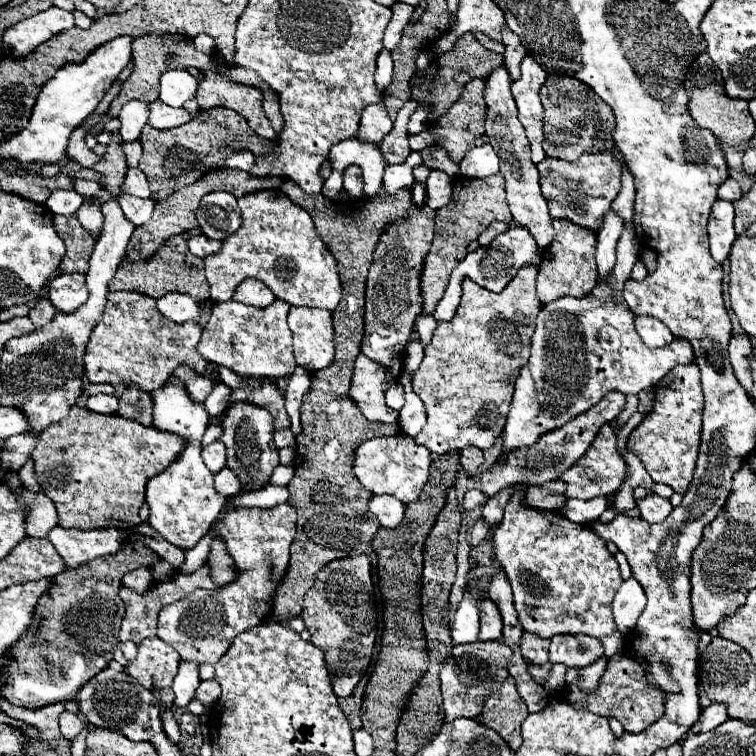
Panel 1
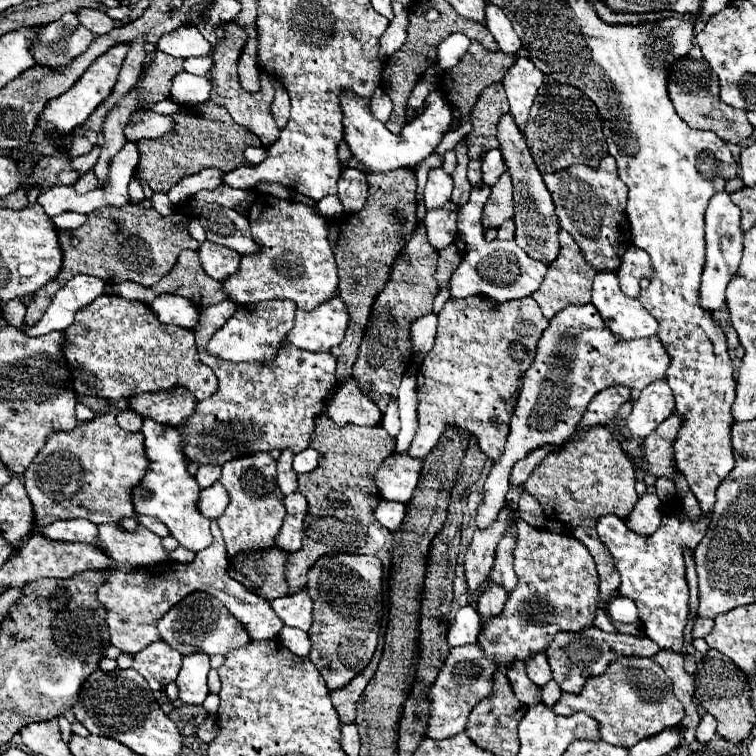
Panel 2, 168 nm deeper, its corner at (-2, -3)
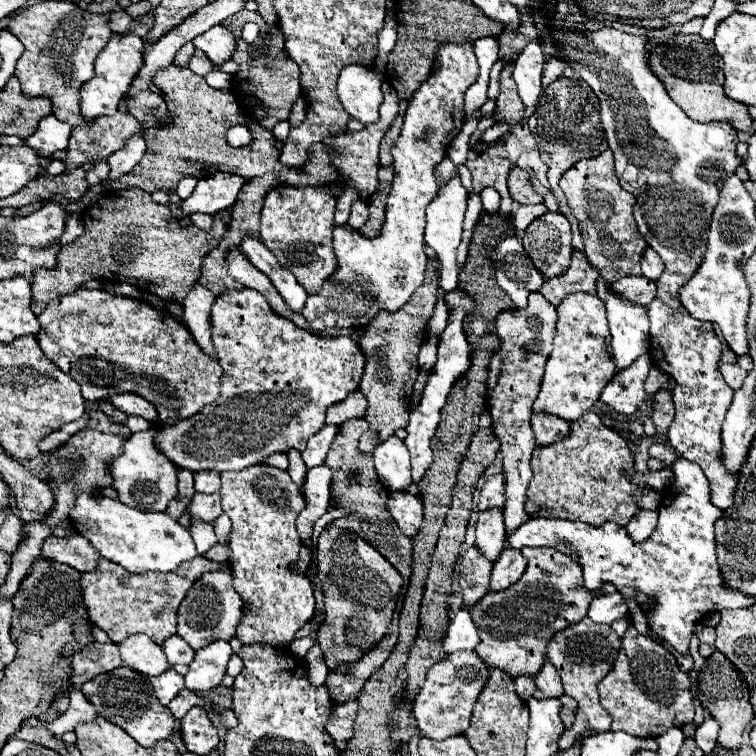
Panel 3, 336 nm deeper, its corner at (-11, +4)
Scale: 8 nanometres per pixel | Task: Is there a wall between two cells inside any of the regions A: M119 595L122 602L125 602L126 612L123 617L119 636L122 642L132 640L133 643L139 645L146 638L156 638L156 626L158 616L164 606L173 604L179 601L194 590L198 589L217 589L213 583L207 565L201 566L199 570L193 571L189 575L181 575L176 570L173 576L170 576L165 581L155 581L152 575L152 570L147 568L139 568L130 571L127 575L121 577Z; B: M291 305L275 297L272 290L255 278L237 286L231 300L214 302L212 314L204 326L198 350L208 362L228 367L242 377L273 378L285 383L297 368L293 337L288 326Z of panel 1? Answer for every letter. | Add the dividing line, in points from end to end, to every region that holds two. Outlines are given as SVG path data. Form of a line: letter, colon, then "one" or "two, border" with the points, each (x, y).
A: two, border (154, 580), (143, 593), (137, 593), (125, 586), (122, 587)
B: two, border (276, 298), (264, 307), (254, 307), (241, 301), (231, 300)

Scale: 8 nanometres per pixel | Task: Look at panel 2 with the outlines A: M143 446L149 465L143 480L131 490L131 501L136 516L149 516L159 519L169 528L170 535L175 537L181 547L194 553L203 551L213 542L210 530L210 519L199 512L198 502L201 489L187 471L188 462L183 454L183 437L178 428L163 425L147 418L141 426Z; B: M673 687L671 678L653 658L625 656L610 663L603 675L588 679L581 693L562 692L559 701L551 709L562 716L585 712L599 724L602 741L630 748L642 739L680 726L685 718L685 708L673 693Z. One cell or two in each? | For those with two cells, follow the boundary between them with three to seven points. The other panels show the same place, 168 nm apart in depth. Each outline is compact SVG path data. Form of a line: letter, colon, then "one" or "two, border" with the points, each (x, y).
A: one
B: one

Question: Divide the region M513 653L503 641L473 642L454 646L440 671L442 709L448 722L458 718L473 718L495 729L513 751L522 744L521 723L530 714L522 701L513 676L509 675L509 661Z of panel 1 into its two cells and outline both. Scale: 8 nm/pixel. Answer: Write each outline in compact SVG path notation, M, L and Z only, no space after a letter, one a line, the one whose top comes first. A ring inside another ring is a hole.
M503 641L473 642L454 646L440 671L442 709L448 722L458 718L478 718L489 695L497 694L509 677L509 661L513 653Z
M509 675L502 683L501 690L486 698L476 720L489 729L495 729L509 743L510 749L516 751L522 744L521 723L529 714L513 676Z

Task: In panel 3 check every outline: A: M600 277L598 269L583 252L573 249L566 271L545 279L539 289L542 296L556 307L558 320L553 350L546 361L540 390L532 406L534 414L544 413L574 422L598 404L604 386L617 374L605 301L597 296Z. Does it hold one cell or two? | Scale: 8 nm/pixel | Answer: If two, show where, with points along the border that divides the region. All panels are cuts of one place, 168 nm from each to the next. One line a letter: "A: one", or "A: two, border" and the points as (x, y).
A: two, border (596, 295), (586, 291), (575, 291), (570, 293), (557, 307)

